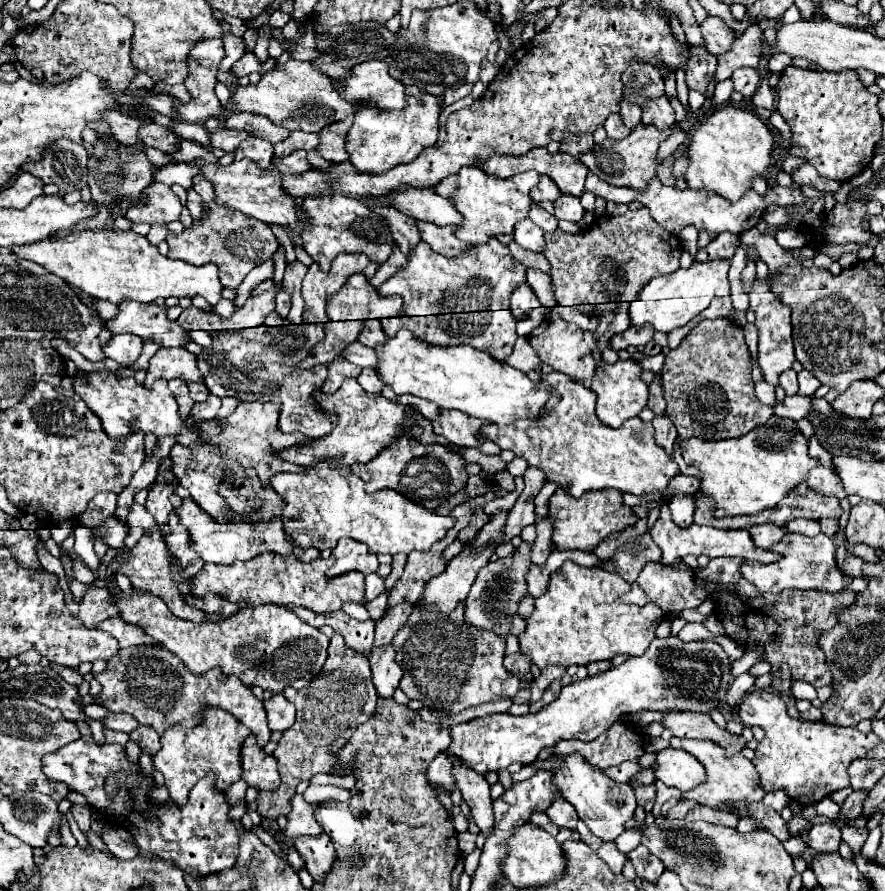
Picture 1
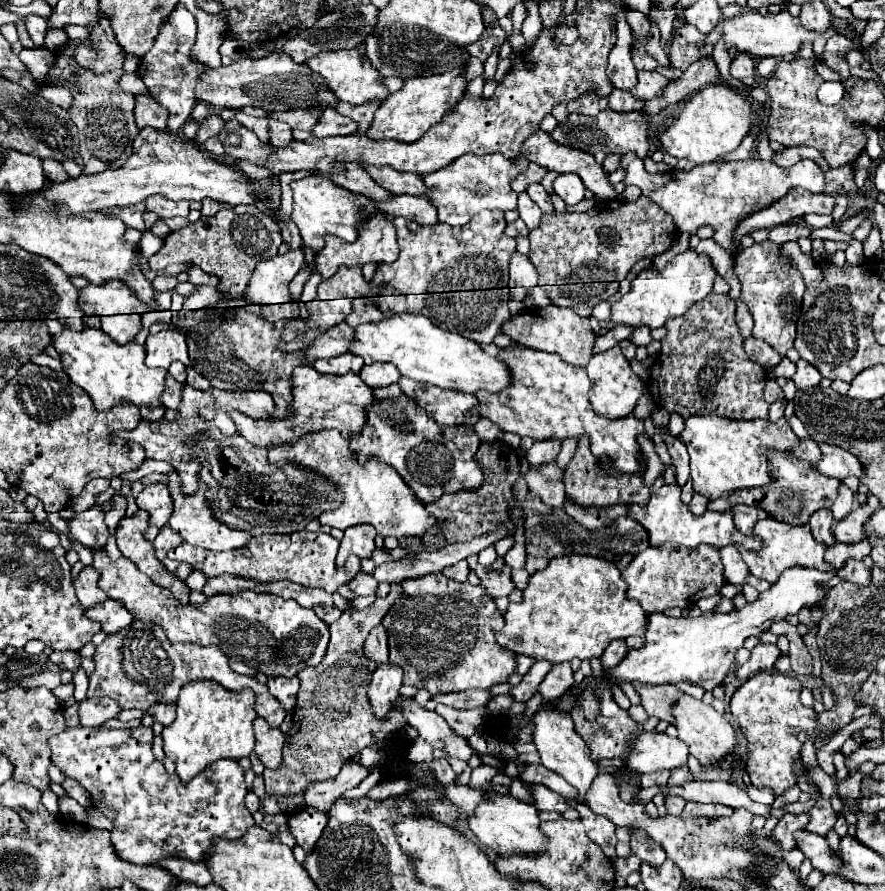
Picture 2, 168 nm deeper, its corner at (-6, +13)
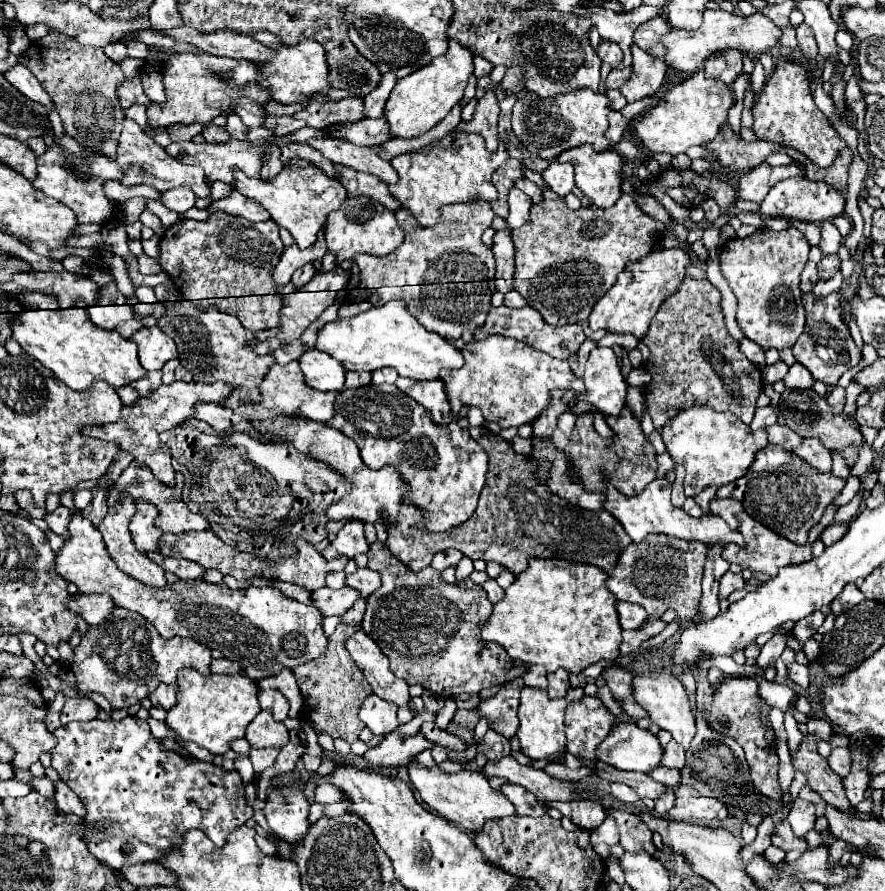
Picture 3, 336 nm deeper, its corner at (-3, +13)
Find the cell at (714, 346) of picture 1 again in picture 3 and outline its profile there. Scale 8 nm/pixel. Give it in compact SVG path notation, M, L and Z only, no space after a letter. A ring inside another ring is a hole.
M685 278L677 294L667 298L659 308L657 316L651 322L649 332L645 334L643 342L649 346L651 356L645 362L645 370L651 374L651 382L645 386L645 398L649 416L655 428L663 428L667 420L675 418L675 414L683 408L691 406L711 406L717 412L731 412L745 424L751 424L755 414L755 402L761 392L761 370L747 360L747 356L739 350L739 342L731 338L725 328L723 312L721 312L721 292L707 280L699 282L693 278Z

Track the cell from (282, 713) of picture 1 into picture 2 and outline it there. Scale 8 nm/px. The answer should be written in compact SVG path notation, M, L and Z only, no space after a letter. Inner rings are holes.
M284 676L268 678L266 686L268 686L270 694L280 700L280 704L284 706L286 712L290 712L296 706L296 694L298 694L298 688L300 688L300 682L298 682L296 676L294 678L284 678Z

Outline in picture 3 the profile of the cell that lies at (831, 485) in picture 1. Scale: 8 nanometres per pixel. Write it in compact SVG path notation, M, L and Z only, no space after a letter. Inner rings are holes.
M773 424L767 428L767 438L769 438L769 444L783 446L789 452L795 450L797 446L801 446L801 442L803 442L803 438L799 434L795 434L791 428L779 426L779 424Z

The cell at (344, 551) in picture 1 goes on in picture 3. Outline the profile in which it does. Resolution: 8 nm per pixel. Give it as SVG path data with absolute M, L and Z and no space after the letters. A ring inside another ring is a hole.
M351 520L347 522L337 538L329 544L329 548L325 548L325 558L333 560L337 556L347 556L347 558L355 558L357 554L367 554L369 544L365 542L365 532L363 532L363 522L359 520Z

